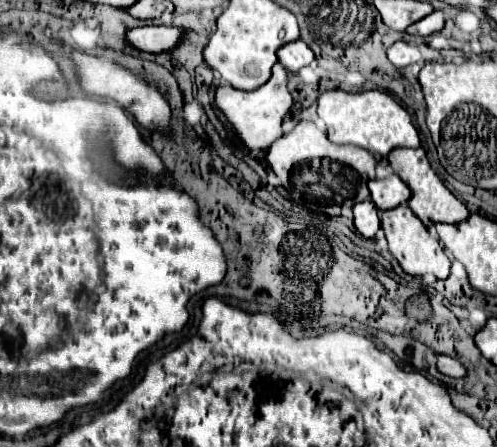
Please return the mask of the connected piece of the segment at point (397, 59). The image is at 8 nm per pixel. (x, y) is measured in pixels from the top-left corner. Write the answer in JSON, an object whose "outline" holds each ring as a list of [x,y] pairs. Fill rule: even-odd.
{"outline":[[[398,41],[394,43],[390,49],[388,49],[388,59],[394,67],[408,67],[408,65],[414,65],[418,61],[426,61],[426,51],[428,47],[416,47],[416,45],[408,45],[404,41]]]}

